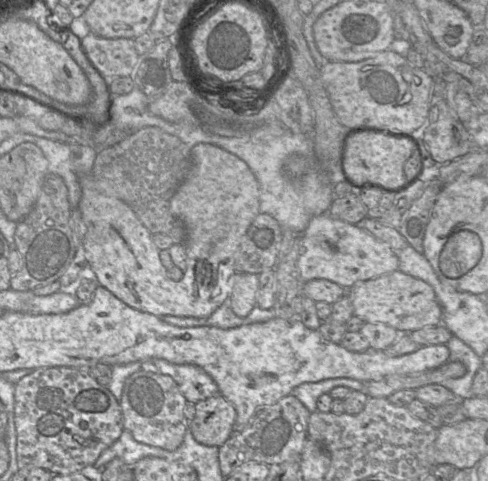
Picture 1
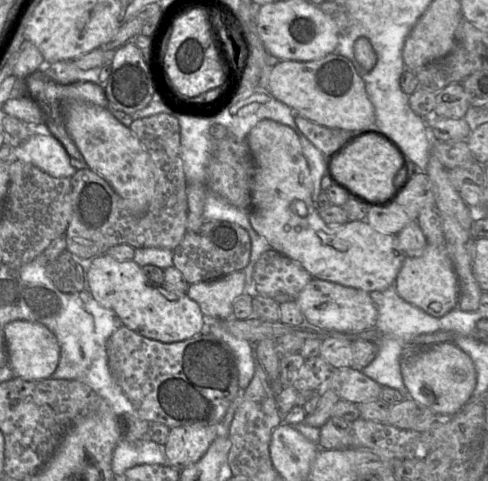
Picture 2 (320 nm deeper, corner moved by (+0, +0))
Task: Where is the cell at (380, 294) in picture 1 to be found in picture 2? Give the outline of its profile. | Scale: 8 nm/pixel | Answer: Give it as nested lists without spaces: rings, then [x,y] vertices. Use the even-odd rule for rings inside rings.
[[[313,278],[294,298],[305,320],[341,333],[360,333],[375,328],[378,311],[370,294],[334,282]]]

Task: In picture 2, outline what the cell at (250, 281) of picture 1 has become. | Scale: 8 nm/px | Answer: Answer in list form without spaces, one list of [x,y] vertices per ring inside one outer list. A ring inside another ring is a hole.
[[[236,271],[215,280],[191,284],[186,291],[208,320],[233,317],[233,303],[248,291],[243,271]]]

